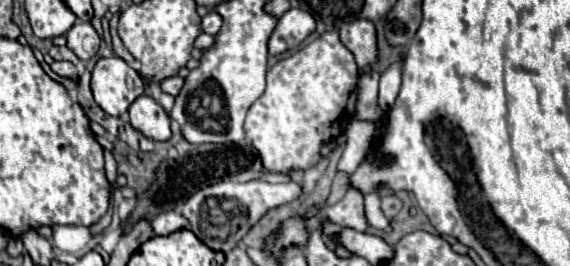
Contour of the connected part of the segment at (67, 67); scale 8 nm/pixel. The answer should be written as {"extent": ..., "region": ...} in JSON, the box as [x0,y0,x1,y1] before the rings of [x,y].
{"extent":[51,61,77,79],"region":[[[55,61],[51,65],[51,69],[57,73],[57,75],[63,75],[63,77],[69,77],[69,79],[77,79],[77,69],[73,63],[69,61]]]}

